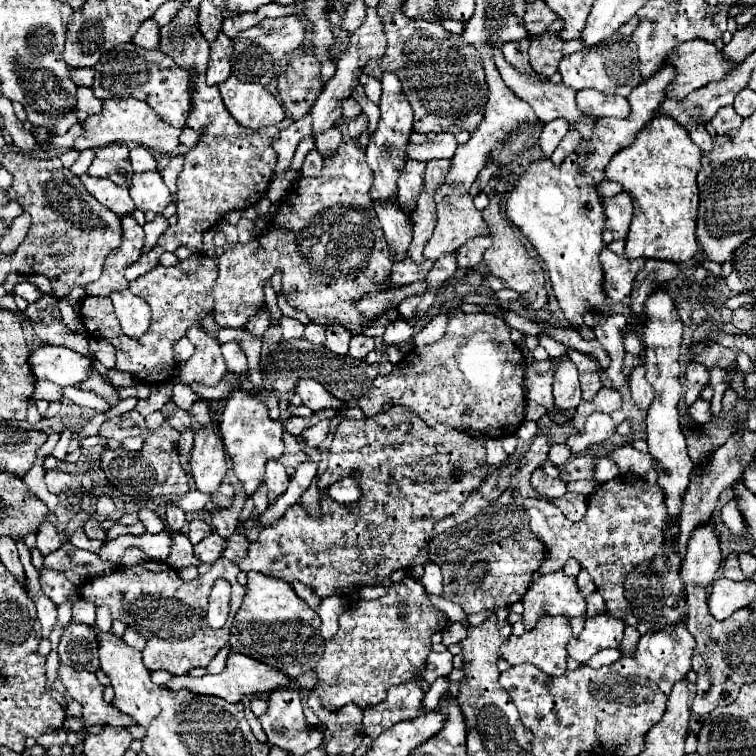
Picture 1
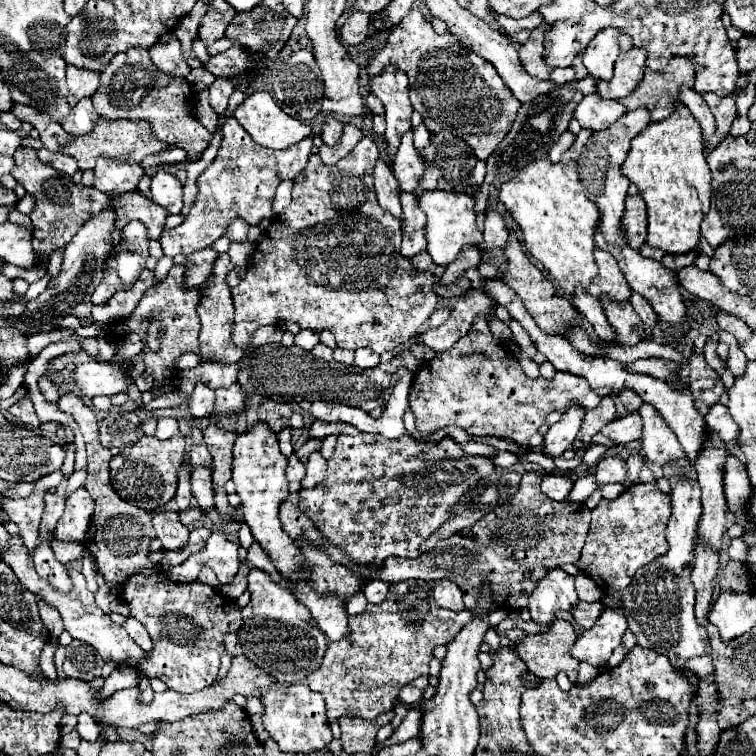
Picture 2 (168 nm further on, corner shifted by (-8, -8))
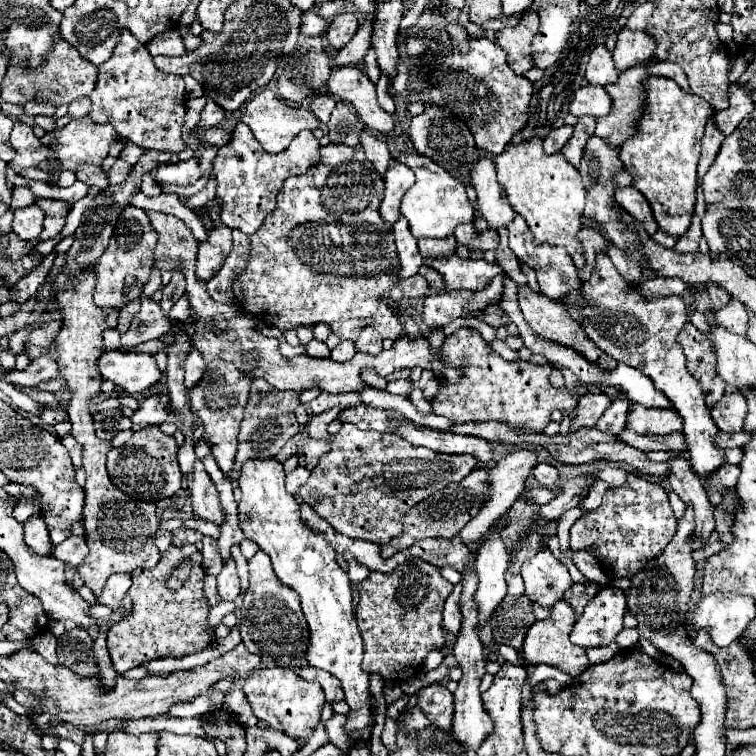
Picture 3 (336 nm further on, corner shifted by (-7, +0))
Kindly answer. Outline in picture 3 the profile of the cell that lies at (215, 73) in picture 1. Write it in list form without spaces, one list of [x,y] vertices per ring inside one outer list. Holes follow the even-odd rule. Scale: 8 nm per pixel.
[[[207,100],[207,106],[203,108],[201,112],[201,120],[197,124],[197,132],[203,132],[207,128],[213,128],[213,126],[219,126],[219,122],[225,118],[225,110],[221,106],[217,106],[213,100]]]

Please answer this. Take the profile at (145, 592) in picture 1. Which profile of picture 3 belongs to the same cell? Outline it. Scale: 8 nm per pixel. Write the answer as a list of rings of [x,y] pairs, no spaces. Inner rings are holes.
[[[195,544],[185,546],[171,546],[165,552],[161,552],[161,560],[153,570],[135,570],[131,572],[131,588],[129,596],[133,600],[133,612],[123,618],[123,622],[111,626],[107,634],[107,650],[113,660],[113,668],[119,676],[123,676],[127,670],[155,658],[181,658],[193,652],[199,652],[207,648],[213,640],[213,636],[207,632],[207,612],[209,604],[203,594],[203,568],[201,568],[201,552],[195,548]],[[189,556],[193,560],[193,570],[189,580],[179,588],[177,592],[171,592],[165,588],[165,580],[171,576],[171,570],[183,562],[183,558]]]

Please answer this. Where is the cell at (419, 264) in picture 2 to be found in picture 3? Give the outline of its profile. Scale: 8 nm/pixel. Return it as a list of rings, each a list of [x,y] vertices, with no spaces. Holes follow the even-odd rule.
[[[449,236],[447,240],[419,240],[419,252],[429,258],[447,258],[455,252],[455,236]]]

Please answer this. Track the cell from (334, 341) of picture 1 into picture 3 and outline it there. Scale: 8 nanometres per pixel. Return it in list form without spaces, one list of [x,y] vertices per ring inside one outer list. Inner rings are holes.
[[[341,340],[333,350],[331,350],[331,358],[335,360],[335,362],[347,362],[347,360],[351,360],[355,356],[355,346],[353,346],[353,342],[349,342],[349,340]]]

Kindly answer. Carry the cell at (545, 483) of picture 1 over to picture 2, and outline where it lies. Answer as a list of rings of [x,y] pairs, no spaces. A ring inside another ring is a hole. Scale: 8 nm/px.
[[[552,474],[542,476],[542,492],[558,502],[564,502],[568,498],[572,484],[574,482],[570,478],[564,478],[564,476],[552,476]]]

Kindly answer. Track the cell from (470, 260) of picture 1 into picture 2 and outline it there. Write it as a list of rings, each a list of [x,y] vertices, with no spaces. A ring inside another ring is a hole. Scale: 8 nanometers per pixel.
[[[486,210],[486,226],[484,226],[484,242],[478,244],[482,254],[488,254],[496,248],[502,248],[508,240],[508,226],[500,214],[494,210]]]

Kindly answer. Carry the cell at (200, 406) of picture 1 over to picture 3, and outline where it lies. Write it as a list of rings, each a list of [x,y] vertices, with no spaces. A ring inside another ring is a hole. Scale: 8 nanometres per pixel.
[[[193,348],[193,350],[189,352],[185,364],[183,364],[183,368],[185,368],[185,386],[187,386],[189,390],[199,382],[199,378],[203,376],[205,366],[207,366],[207,364],[205,364],[201,352],[199,352],[197,348]]]

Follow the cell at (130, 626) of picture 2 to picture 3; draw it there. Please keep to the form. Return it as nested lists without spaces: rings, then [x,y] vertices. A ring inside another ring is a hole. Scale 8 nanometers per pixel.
[[[113,574],[109,576],[101,596],[99,596],[99,604],[107,604],[111,606],[113,610],[119,610],[119,600],[127,594],[131,586],[131,578],[129,574]]]

